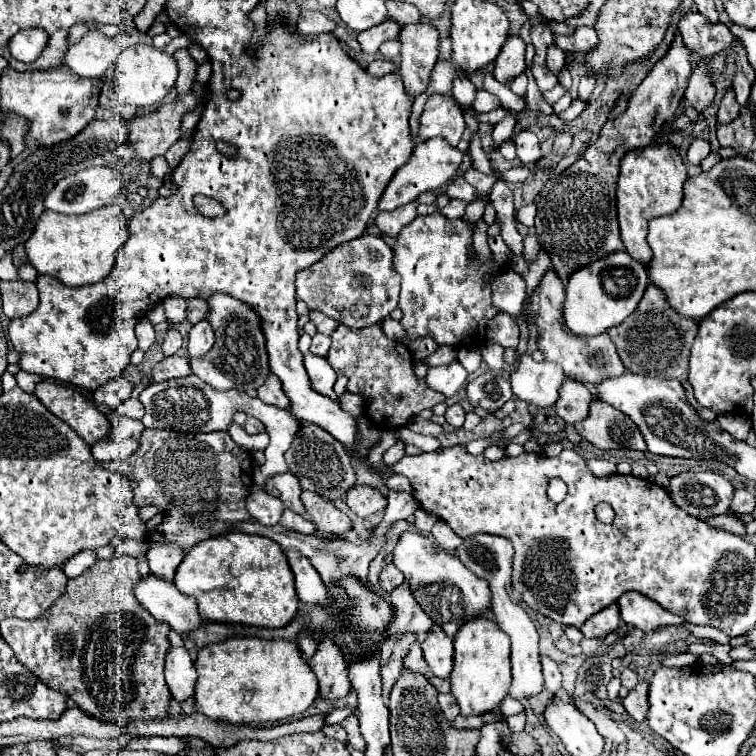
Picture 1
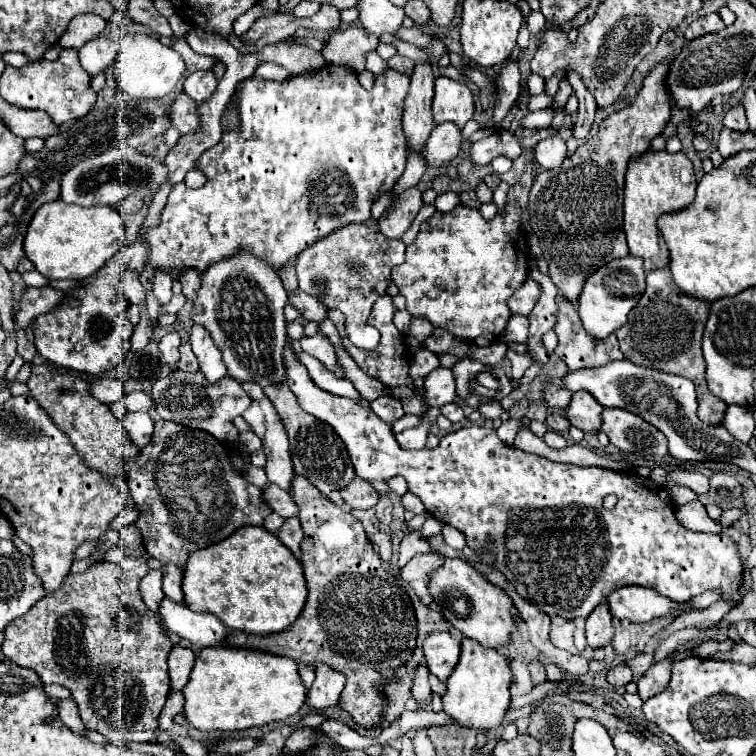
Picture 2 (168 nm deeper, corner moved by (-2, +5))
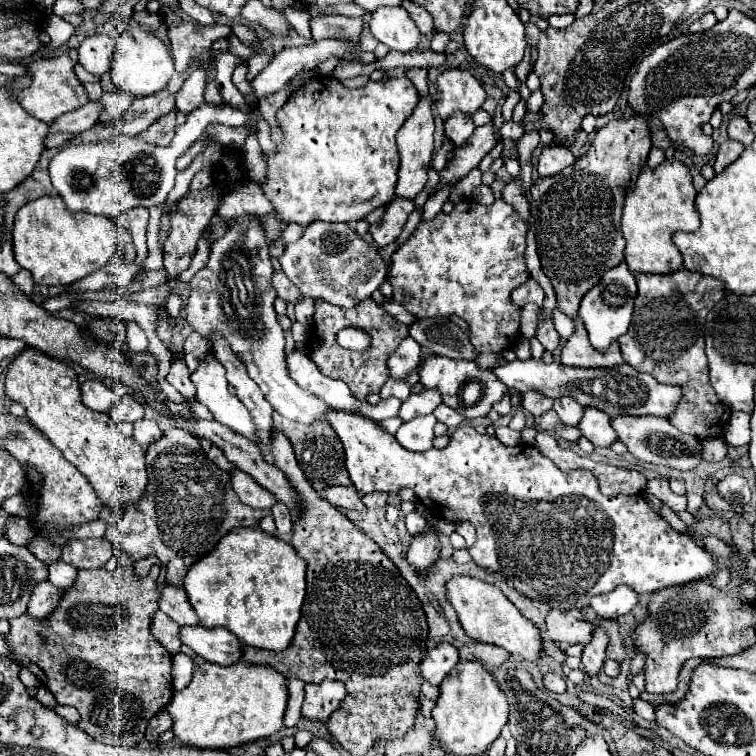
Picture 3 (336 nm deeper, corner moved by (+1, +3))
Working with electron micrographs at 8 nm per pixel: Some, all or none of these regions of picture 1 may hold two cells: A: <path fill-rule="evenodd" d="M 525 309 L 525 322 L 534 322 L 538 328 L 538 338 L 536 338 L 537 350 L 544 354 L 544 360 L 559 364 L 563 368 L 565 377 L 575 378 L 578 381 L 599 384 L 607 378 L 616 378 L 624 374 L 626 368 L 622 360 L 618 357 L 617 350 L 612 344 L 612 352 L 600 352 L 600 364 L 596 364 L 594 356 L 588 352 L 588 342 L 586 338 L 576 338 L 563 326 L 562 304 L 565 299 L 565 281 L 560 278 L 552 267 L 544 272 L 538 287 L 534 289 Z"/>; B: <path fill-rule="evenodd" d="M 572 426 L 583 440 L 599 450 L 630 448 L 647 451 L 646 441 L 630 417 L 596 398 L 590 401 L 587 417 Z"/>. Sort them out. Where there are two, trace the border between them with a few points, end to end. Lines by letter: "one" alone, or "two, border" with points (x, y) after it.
A: one
B: one

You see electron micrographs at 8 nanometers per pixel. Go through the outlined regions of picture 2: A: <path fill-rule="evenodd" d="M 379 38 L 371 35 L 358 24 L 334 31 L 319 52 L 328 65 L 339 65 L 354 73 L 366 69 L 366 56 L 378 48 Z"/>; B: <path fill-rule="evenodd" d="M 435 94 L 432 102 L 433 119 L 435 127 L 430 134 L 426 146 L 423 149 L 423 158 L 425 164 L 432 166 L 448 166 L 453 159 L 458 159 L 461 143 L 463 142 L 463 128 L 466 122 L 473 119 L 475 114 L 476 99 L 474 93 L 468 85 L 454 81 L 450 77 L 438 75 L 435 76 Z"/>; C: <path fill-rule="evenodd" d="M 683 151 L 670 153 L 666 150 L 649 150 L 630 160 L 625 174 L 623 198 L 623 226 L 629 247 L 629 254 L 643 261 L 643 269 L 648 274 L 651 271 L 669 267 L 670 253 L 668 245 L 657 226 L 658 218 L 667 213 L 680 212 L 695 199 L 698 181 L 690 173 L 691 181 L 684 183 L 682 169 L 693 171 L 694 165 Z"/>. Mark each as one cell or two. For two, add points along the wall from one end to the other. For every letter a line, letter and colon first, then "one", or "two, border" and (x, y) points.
A: one
B: two, border (435, 125), (444, 121), (451, 121), (462, 128)
C: one

